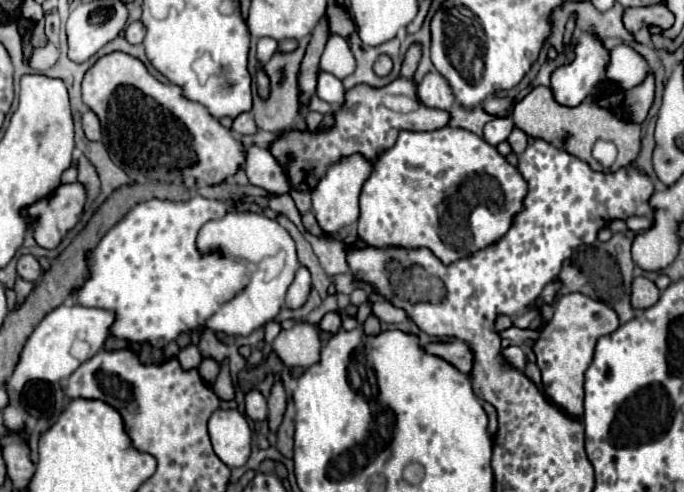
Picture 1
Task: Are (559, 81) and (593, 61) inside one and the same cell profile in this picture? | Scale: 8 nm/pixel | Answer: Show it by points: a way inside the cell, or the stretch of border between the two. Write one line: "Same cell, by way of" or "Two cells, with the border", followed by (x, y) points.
Same cell, by way of (579, 74)

